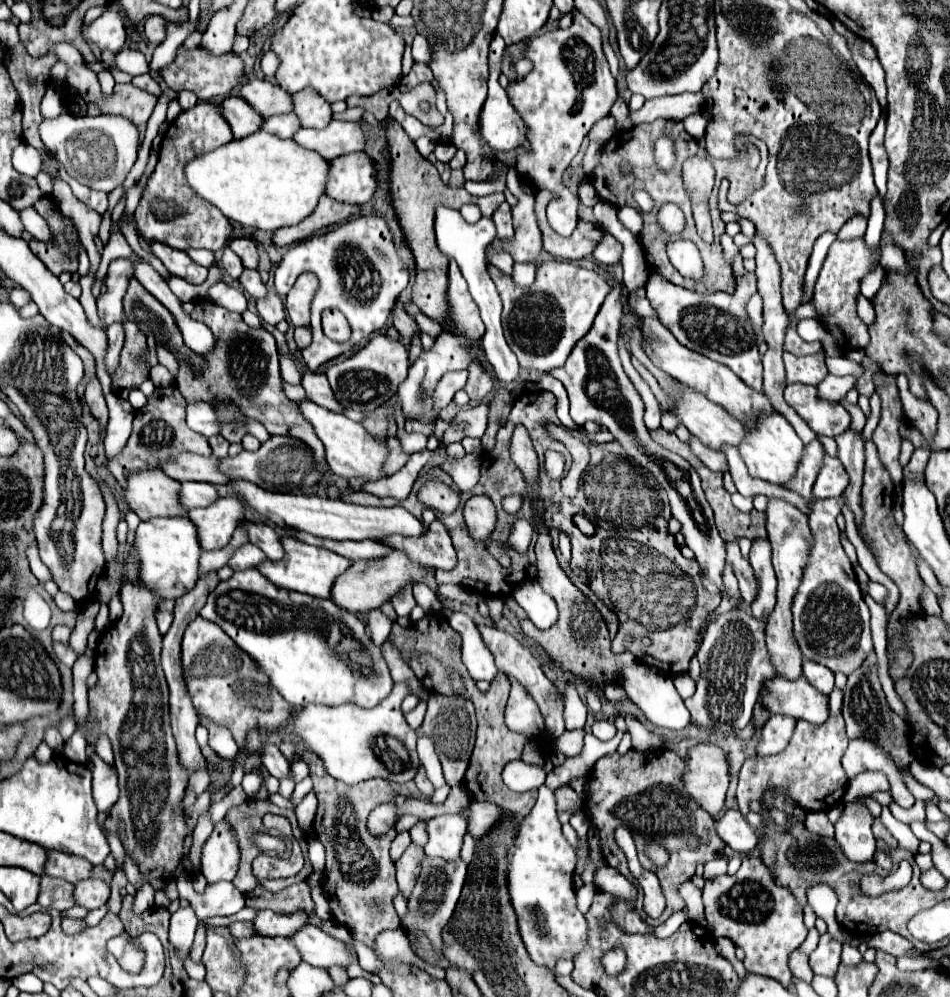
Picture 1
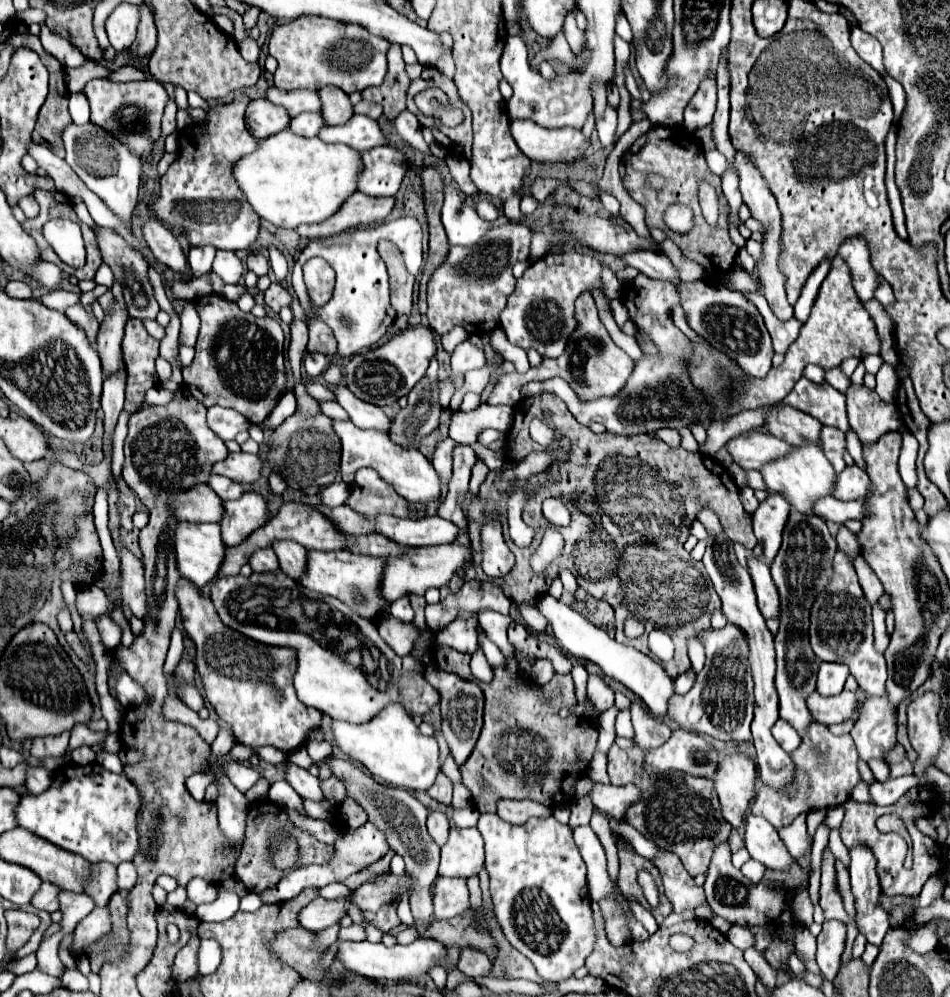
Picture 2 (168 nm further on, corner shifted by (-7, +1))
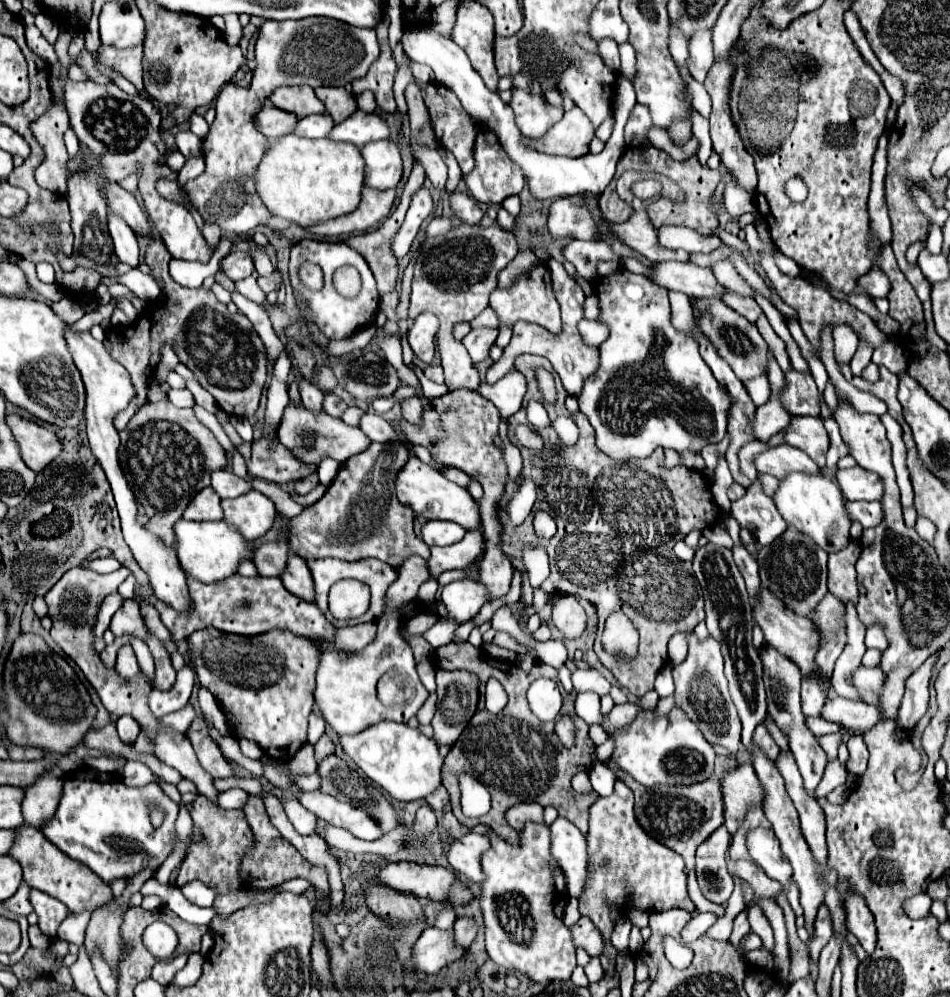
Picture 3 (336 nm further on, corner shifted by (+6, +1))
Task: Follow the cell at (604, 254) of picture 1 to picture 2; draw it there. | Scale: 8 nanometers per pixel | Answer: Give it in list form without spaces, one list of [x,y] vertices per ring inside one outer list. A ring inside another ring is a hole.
[[[635,250],[635,252],[627,252],[627,254],[621,254],[619,256],[627,266],[633,266],[637,268],[641,274],[649,276],[649,278],[655,278],[655,280],[665,280],[665,282],[673,282],[673,284],[679,284],[679,276],[677,276],[677,270],[673,268],[673,264],[665,258],[665,256],[659,256],[651,250]]]

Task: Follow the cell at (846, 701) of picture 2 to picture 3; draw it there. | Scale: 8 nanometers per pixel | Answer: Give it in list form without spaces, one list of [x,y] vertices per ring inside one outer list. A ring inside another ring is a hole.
[[[836,696],[824,704],[822,718],[836,722],[838,726],[846,728],[850,734],[864,734],[866,730],[874,728],[878,722],[884,720],[878,706],[846,700],[840,696]]]

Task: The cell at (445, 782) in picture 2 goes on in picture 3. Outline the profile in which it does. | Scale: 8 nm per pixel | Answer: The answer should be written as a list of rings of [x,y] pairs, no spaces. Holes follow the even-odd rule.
[[[442,786],[442,788],[438,788],[438,792],[432,792],[428,798],[426,798],[426,802],[432,806],[432,810],[442,810],[446,804],[450,804],[450,796],[448,796],[448,792],[446,792],[446,788]]]

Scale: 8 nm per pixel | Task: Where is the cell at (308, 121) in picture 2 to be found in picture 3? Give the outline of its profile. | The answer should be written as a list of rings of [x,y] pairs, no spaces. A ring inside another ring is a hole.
[[[312,114],[298,122],[298,128],[294,130],[294,134],[304,138],[326,138],[332,128],[334,128],[334,122],[330,114]]]

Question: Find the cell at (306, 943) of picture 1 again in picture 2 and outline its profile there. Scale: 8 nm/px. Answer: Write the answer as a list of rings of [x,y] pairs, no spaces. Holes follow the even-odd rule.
[[[417,938],[409,946],[393,946],[387,948],[383,944],[371,944],[371,942],[351,942],[343,940],[337,944],[337,960],[343,964],[343,968],[355,976],[365,976],[373,980],[403,980],[409,976],[419,976],[435,966],[437,958],[445,952],[445,946],[437,940],[425,940]]]

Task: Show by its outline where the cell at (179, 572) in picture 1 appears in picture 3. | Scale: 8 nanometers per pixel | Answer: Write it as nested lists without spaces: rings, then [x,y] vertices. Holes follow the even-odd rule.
[[[180,520],[176,524],[176,536],[178,544],[174,546],[178,552],[180,566],[186,574],[192,574],[194,578],[210,584],[210,582],[220,582],[226,580],[228,576],[234,576],[238,570],[238,564],[242,560],[254,560],[254,546],[248,542],[236,526],[220,522],[188,522]]]

